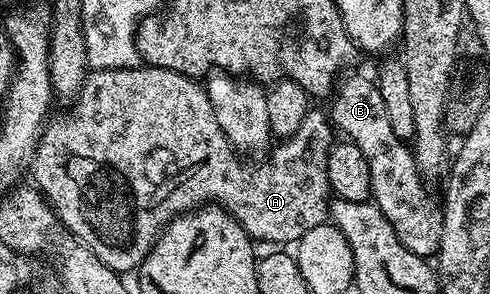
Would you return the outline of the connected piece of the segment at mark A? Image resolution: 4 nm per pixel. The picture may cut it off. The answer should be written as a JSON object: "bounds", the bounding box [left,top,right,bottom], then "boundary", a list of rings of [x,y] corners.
{"bounds":[33,66,333,274],"boundary":[[[104,66],[88,71],[87,77],[83,80],[79,95],[73,101],[74,106],[71,106],[76,106],[76,108],[71,108],[68,112],[61,113],[60,116],[52,115],[48,119],[43,132],[39,136],[39,146],[35,150],[33,161],[36,180],[34,180],[34,183],[39,191],[43,193],[47,203],[51,205],[52,210],[55,212],[55,217],[81,243],[89,246],[89,250],[93,250],[93,254],[97,254],[97,258],[101,258],[101,262],[105,266],[109,266],[114,272],[120,274],[134,273],[139,265],[143,263],[143,259],[149,254],[151,247],[159,240],[163,229],[176,216],[182,216],[185,212],[193,212],[196,208],[204,206],[224,208],[247,231],[252,241],[260,242],[259,240],[264,240],[265,243],[271,244],[267,246],[294,245],[305,234],[309,234],[309,230],[313,230],[313,226],[321,226],[328,223],[329,201],[333,196],[331,177],[329,175],[329,161],[333,151],[333,139],[331,140],[333,128],[324,113],[322,116],[321,113],[315,112],[315,110],[308,111],[301,130],[297,130],[297,134],[286,137],[282,142],[276,143],[270,149],[270,152],[272,151],[271,161],[268,164],[246,164],[245,161],[239,160],[243,158],[241,158],[240,153],[235,147],[232,146],[230,138],[225,134],[225,130],[221,130],[221,126],[215,117],[213,106],[207,97],[206,87],[196,77],[150,66],[138,66],[139,68],[123,67]]]}

